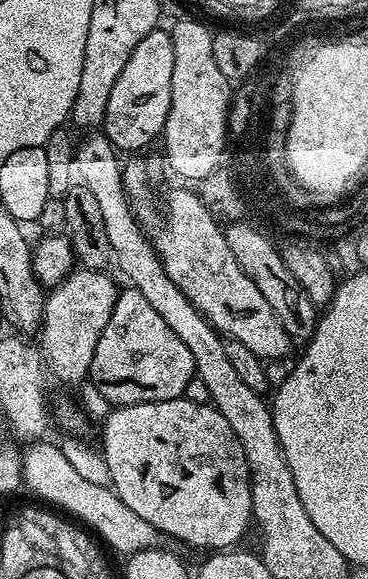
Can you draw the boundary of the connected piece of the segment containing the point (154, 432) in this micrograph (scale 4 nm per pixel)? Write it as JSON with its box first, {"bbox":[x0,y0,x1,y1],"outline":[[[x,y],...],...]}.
{"bbox":[102,397,253,548],"outline":[[[185,397],[162,400],[161,402],[147,402],[146,404],[136,404],[134,406],[117,406],[109,411],[107,417],[103,419],[102,425],[104,425],[102,455],[109,466],[111,487],[133,512],[138,512],[138,516],[142,516],[142,520],[146,520],[146,524],[150,524],[156,531],[169,539],[177,538],[178,541],[189,542],[192,546],[226,548],[237,543],[235,541],[241,536],[246,522],[253,519],[252,484],[248,473],[248,461],[244,455],[242,444],[238,440],[236,433],[230,428],[230,424],[226,424],[226,416],[219,414],[215,406],[202,402],[192,402]]]}

